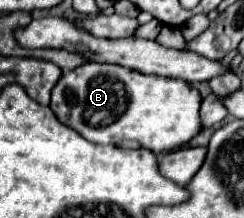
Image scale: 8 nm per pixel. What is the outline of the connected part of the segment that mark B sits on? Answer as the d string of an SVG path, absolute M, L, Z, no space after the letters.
M82 63L60 77L50 107L62 123L92 143L118 145L120 141L132 139L154 153L170 151L160 159L160 171L174 183L188 185L206 159L206 147L178 147L200 133L200 103L202 97L198 89L182 79L144 75L108 63Z

